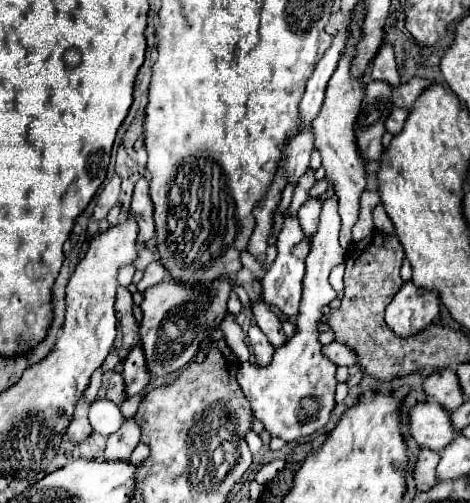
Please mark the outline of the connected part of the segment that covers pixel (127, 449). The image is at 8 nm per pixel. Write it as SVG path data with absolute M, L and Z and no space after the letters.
M135 419L123 421L121 429L107 439L103 459L105 461L127 461L139 443L139 437L141 437L141 429L135 423Z

